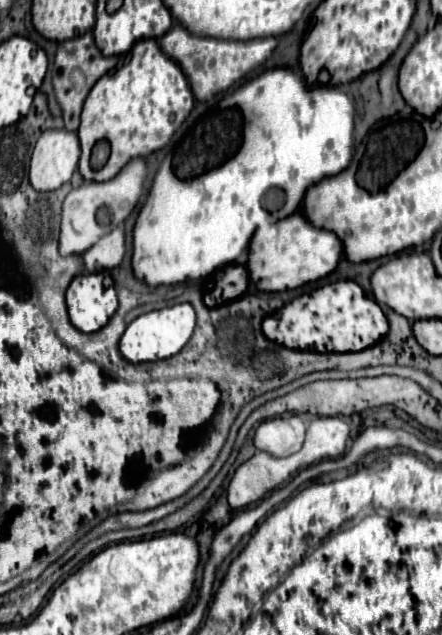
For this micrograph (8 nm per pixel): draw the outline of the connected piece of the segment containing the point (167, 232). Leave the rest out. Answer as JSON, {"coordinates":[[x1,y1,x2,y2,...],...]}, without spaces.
{"coordinates":[[285,68,267,70,255,80,223,96,163,158,147,202,133,228,133,272,149,286,169,286,197,280,215,268,235,262,249,246,255,228,263,222,277,222,293,214,305,190,345,170,353,148,353,100,343,87,307,84,299,74]]}

